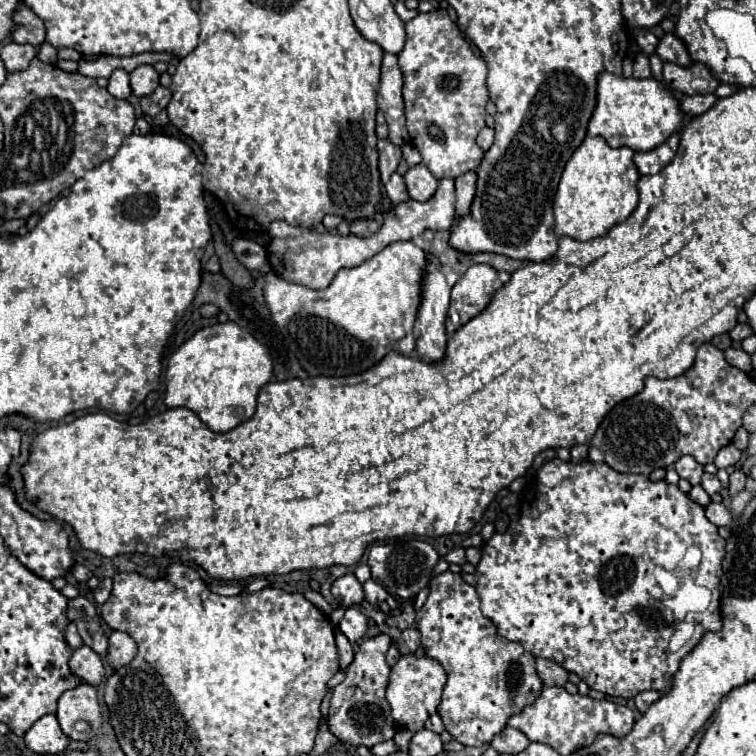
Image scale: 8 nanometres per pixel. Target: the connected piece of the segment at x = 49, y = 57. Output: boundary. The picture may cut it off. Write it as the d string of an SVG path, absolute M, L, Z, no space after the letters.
M45 42L45 44L39 48L37 58L39 58L41 62L47 62L47 64L57 64L57 50L55 50L51 44Z

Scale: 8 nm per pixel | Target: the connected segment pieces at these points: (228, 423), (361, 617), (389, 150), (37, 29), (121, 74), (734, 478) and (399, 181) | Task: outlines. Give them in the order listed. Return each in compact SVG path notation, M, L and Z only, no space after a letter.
M237 322L213 324L197 330L171 354L165 372L165 404L193 410L213 432L229 432L255 414L257 394L271 376L273 362L265 344Z
M351 606L351 608L345 610L345 616L341 618L339 628L349 638L349 642L357 642L367 632L367 618L365 618L365 614L361 610Z
M387 138L377 142L379 148L379 172L381 172L381 182L385 184L387 178L397 170L399 160L401 160L401 148L391 144Z
M21 4L15 12L15 22L21 24L21 28L15 30L11 36L15 42L31 44L35 48L39 48L45 42L45 24L25 4Z
M115 70L109 76L109 84L107 90L111 96L119 98L119 100L127 100L131 96L131 86L129 86L129 74L125 70Z
M735 470L735 472L729 476L729 496L737 496L737 494L745 488L745 480L747 480L747 474Z
M397 172L385 184L385 192L387 192L387 196L391 198L393 204L399 204L399 202L407 202L409 200L409 192L405 188L405 182L403 182L403 178Z

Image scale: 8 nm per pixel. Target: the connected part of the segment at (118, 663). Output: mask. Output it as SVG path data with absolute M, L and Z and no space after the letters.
M119 630L111 632L107 660L115 670L129 664L135 658L135 654L137 654L137 644L127 632L119 632Z

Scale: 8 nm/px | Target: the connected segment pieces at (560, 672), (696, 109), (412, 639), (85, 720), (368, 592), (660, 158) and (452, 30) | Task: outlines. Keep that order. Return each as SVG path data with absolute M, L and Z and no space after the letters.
M537 658L537 674L545 686L565 686L567 670L547 658Z
M697 94L697 96L685 96L685 100L681 102L681 108L685 114L693 114L699 116L703 112L707 112L713 104L717 102L715 94Z
M407 628L401 632L399 640L395 642L401 654L415 654L415 650L421 646L421 638L419 638L419 630L417 628Z
M81 682L59 698L57 720L71 740L91 740L101 732L103 716L95 686Z
M367 580L363 584L363 590L365 590L365 600L371 604L371 606L379 606L385 598L387 598L387 592L383 586L379 586L377 582L373 580Z
M673 134L673 136L669 136L669 140L665 144L657 146L655 150L651 150L647 154L635 154L633 162L637 166L637 172L643 176L657 174L659 170L663 170L671 162L677 148L679 148L679 134Z
M443 8L431 10L427 14L417 14L405 24L405 34L405 46L397 54L397 58L403 74L403 100L411 144L421 152L423 164L439 180L457 178L469 170L477 170L483 160L483 150L477 146L475 138L485 126L485 106L489 100L485 60L473 52L471 44L463 38L461 30Z

